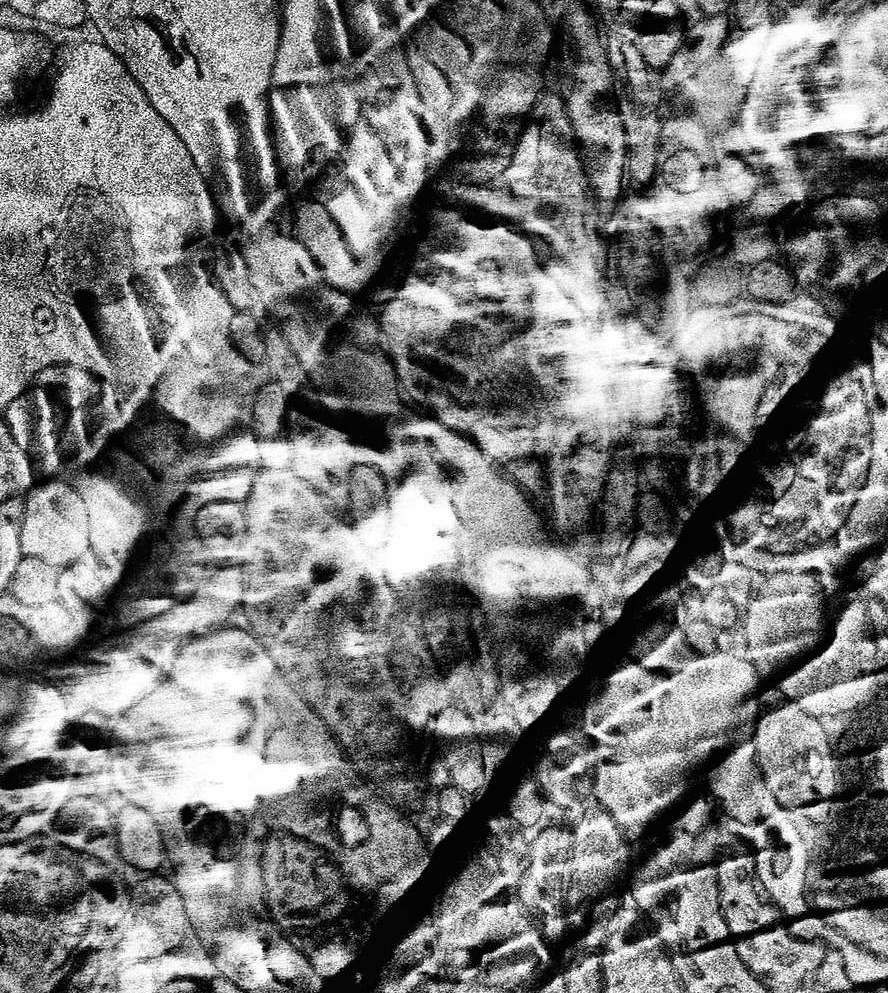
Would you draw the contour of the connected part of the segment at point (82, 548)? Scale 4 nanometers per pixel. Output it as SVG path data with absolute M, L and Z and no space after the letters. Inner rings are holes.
M55 479L48 480L45 484L37 483L28 492L22 518L22 553L30 558L43 558L53 566L65 568L67 564L85 559L90 553L90 514L86 510L86 502L82 502L82 494L78 494L78 490L74 490L67 480Z

